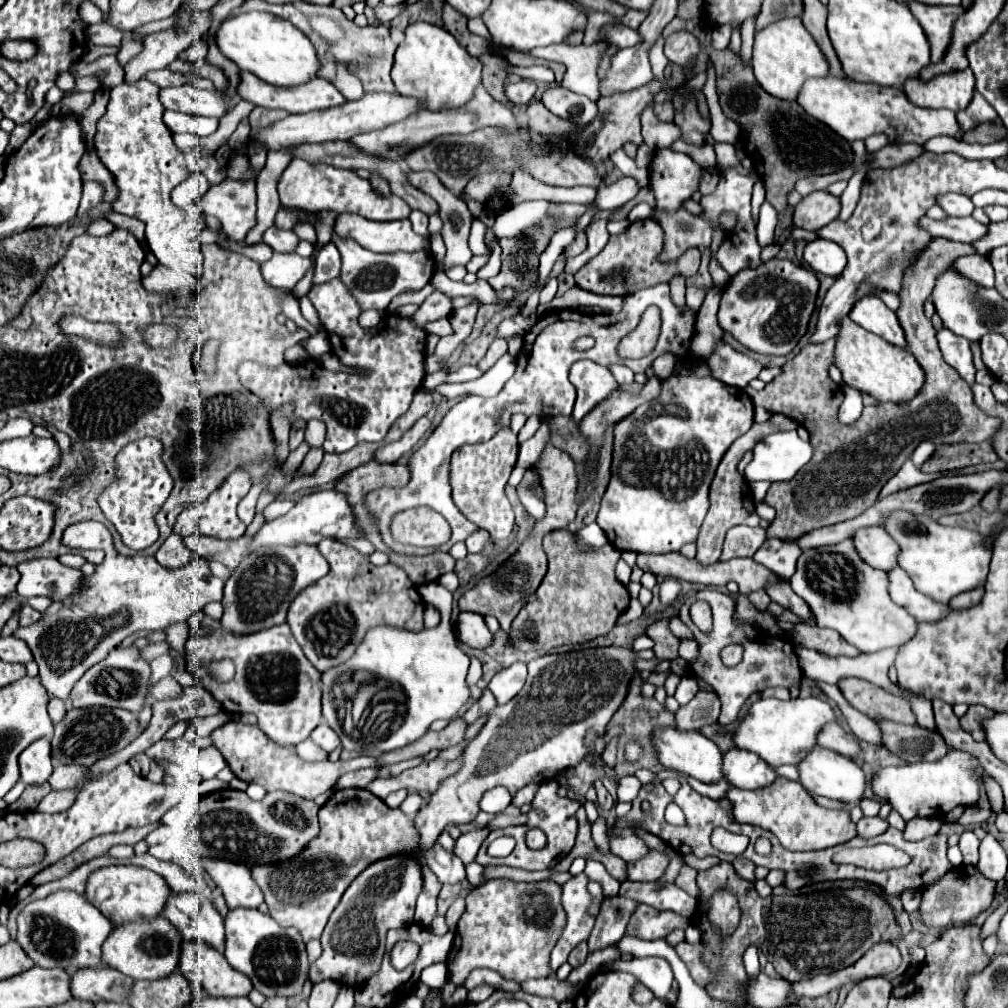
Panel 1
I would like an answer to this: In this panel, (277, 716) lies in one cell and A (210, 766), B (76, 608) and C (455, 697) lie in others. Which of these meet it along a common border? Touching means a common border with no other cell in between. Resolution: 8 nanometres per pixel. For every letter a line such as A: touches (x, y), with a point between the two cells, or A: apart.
A: apart
B: touches (192, 615)
C: touches (321, 697)

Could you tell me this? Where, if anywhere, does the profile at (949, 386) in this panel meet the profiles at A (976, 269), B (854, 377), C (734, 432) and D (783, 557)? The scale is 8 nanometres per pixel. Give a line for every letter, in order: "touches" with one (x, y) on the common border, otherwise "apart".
A: touches (962, 255)
B: touches (922, 386)
C: touches (750, 397)
D: touches (781, 539)

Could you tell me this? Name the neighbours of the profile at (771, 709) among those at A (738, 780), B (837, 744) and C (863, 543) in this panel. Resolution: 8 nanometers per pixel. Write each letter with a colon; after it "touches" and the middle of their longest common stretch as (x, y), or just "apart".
A: touches (758, 755)
B: touches (824, 728)
C: apart

